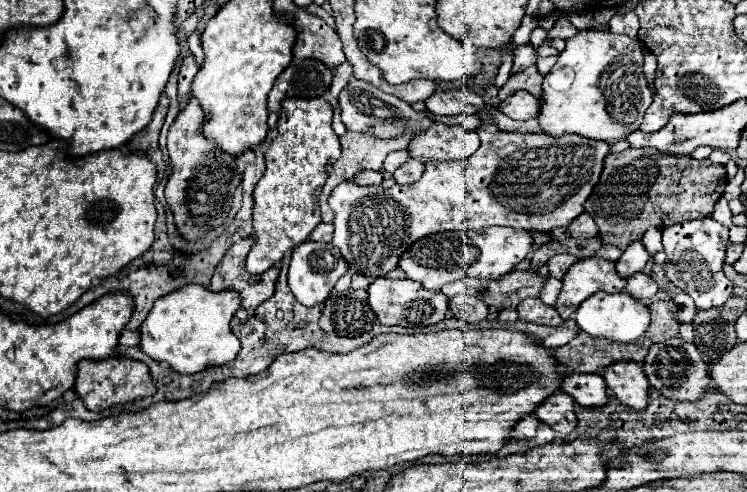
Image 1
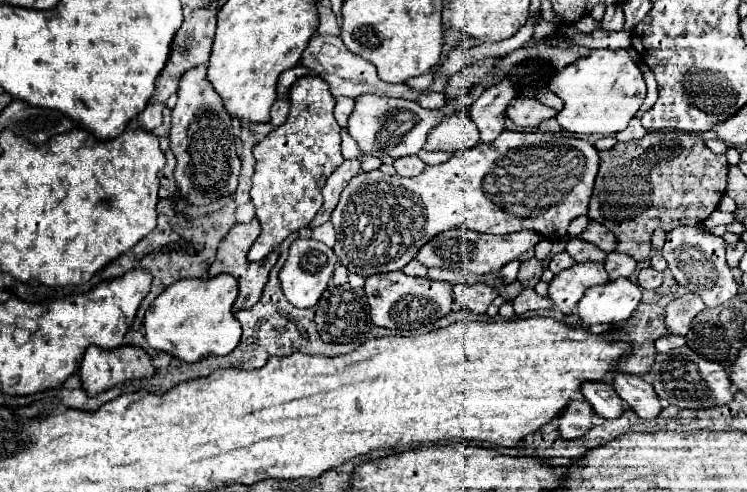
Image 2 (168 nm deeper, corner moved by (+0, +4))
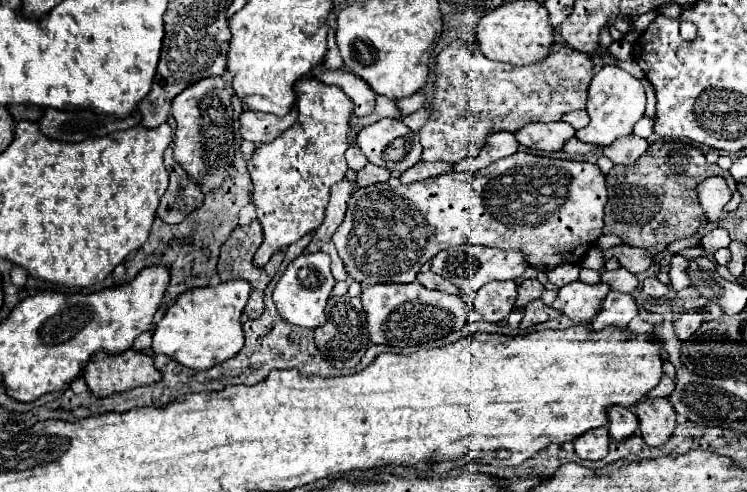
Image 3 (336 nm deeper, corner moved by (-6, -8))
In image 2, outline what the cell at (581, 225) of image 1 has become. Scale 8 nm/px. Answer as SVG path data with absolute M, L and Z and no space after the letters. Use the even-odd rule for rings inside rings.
M595 222L589 224L589 228L581 234L581 238L595 244L597 248L601 248L607 254L613 252L617 246L617 238L613 236L613 232L609 232L609 228L605 228L603 224L595 224Z

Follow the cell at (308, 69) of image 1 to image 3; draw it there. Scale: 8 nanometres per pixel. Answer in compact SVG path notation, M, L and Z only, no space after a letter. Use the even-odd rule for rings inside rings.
M291 108L291 112L283 118L275 118L271 114L261 114L261 112L243 112L241 114L241 136L243 140L251 140L255 144L263 144L263 142L271 142L277 136L281 136L281 132L285 132L287 128L291 128L297 120L297 108Z

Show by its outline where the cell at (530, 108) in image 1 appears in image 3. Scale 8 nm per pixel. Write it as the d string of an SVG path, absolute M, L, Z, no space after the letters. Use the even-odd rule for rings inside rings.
M531 122L515 132L519 144L531 150L561 150L565 140L575 134L575 128L567 122Z

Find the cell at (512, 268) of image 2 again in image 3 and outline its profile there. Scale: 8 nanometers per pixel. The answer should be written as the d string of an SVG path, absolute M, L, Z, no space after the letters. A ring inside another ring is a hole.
M513 280L491 282L477 292L473 310L481 314L483 320L487 322L501 322L515 308L515 300L517 300L517 284Z

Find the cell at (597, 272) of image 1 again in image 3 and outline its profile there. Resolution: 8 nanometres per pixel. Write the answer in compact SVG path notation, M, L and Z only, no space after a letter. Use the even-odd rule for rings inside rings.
M575 280L575 282L559 288L553 308L563 312L569 318L591 322L595 318L595 312L599 312L599 300L607 292L609 292L609 286L603 282L585 284L581 280Z

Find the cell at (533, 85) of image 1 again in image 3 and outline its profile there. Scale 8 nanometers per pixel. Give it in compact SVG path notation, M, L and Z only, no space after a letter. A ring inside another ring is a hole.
M573 110L573 112L567 112L567 114L563 116L563 120L565 120L565 122L569 122L575 130L585 128L585 126L589 124L589 116L587 116L587 112L585 112L585 110Z

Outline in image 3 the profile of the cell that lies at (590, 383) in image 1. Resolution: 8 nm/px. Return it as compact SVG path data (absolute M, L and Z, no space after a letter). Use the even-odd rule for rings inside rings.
M623 406L607 408L609 416L609 434L613 440L625 440L627 436L637 432L637 416Z

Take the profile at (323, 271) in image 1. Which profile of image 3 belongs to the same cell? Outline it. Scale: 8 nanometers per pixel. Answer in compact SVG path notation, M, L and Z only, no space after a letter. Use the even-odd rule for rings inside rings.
M325 252L315 254L301 254L295 258L283 276L279 278L275 290L273 290L273 302L279 310L279 314L301 328L319 328L325 324L325 304L335 286L335 278L331 274L331 260Z

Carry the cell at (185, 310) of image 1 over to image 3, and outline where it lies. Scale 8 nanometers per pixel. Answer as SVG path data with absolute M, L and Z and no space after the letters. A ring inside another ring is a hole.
M231 280L183 292L183 296L167 308L153 332L153 354L165 354L191 370L209 370L215 364L233 358L243 348L241 314L247 298L249 284L245 280Z

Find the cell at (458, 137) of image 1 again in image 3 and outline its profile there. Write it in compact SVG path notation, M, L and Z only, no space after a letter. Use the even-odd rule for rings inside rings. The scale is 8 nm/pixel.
M455 40L437 56L435 96L429 102L433 116L419 130L423 160L459 162L479 156L489 130L515 132L529 122L555 122L565 112L585 108L587 84L591 82L593 62L587 54L551 44L549 54L529 66L495 62L479 52L475 42Z

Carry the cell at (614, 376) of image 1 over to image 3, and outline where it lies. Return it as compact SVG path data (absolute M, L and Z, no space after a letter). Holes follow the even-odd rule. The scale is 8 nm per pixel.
M643 398L635 404L639 432L649 446L661 446L675 430L675 410L667 398Z

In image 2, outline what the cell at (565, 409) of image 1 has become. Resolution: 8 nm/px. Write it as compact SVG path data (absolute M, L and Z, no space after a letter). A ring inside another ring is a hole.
M573 402L565 412L557 418L559 420L559 432L565 440L583 438L591 426L593 426L593 408L589 402Z

